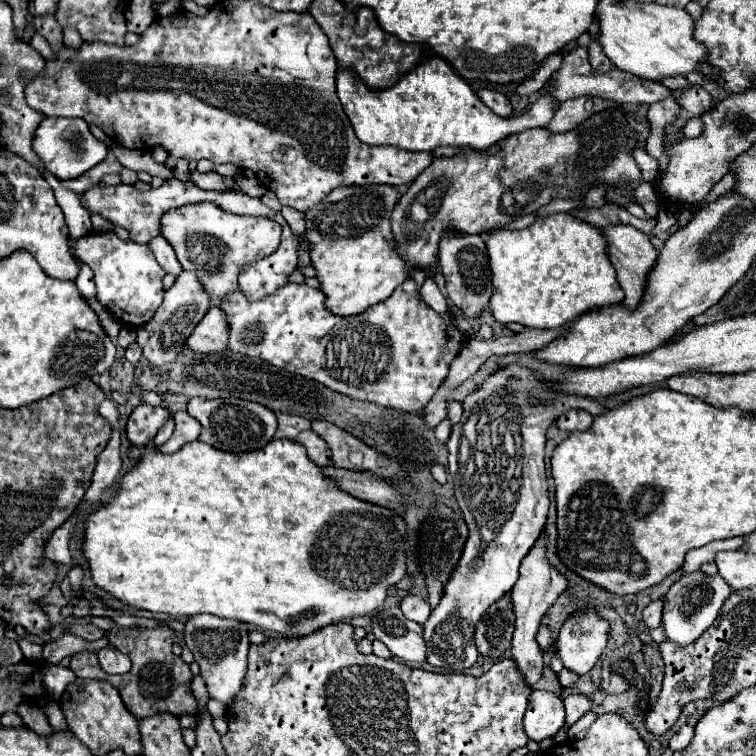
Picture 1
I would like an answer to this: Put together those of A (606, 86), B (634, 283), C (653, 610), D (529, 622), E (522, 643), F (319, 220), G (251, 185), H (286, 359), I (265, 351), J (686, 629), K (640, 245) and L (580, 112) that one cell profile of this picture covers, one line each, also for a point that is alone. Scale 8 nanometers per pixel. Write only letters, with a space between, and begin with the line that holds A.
A
B K
C
D E
F
G
H I
J
L

